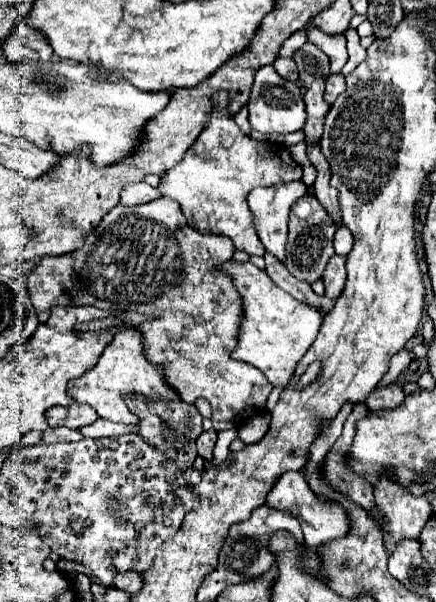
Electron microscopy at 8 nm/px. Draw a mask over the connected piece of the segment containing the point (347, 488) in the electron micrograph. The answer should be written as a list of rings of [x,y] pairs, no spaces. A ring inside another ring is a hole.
[[[366,404],[354,406],[354,410],[350,412],[350,416],[344,422],[344,430],[342,430],[340,438],[334,442],[334,446],[330,448],[330,452],[326,454],[324,464],[322,464],[324,480],[328,480],[330,486],[336,488],[336,492],[342,492],[342,496],[350,498],[350,502],[354,502],[362,508],[370,508],[374,504],[374,496],[372,496],[374,490],[362,476],[356,476],[348,468],[346,452],[356,434],[356,422],[360,418],[364,418],[366,412],[368,412]]]

